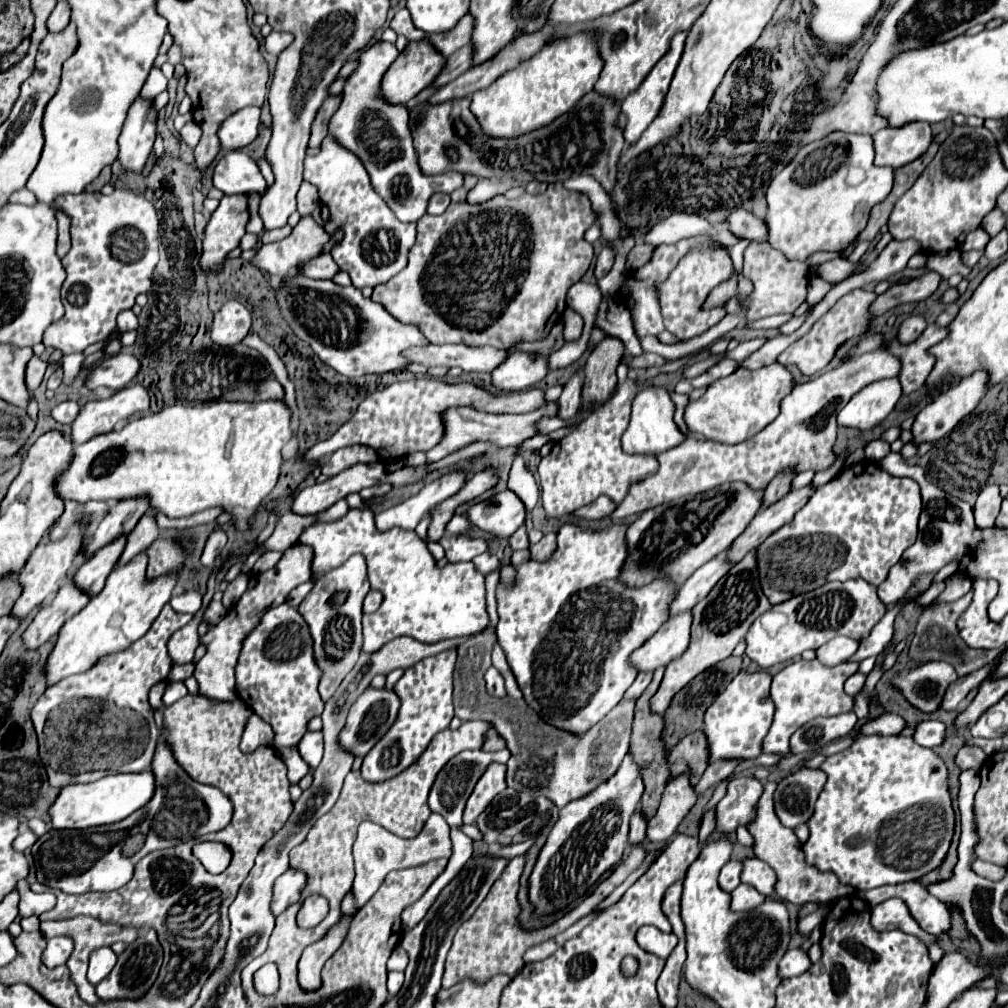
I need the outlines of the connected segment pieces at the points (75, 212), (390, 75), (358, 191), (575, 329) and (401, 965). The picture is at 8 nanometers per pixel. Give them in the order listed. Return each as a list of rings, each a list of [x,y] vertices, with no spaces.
[[[115,189],[111,195],[87,191],[63,195],[61,211],[71,217],[73,243],[71,251],[61,259],[67,273],[61,289],[65,315],[45,329],[41,343],[69,355],[107,339],[115,331],[117,315],[131,309],[137,295],[151,289],[153,271],[159,263],[161,239],[159,217],[153,203],[123,189]]]
[[[427,37],[423,41],[409,43],[383,75],[379,95],[389,105],[403,105],[431,85],[443,65],[445,57],[439,57]]]
[[[329,135],[317,155],[305,157],[303,179],[319,187],[319,197],[329,207],[327,233],[333,233],[335,229],[345,233],[343,241],[331,251],[331,257],[341,271],[349,273],[357,289],[387,283],[387,279],[407,265],[407,253],[415,243],[415,223],[401,223],[391,213],[387,203],[375,193],[359,157],[349,149],[343,149],[343,145]]]
[[[571,307],[565,309],[563,313],[563,323],[565,323],[565,339],[567,341],[575,341],[581,337],[583,331],[583,319],[579,313],[575,313]]]
[[[395,947],[387,961],[387,970],[403,972],[405,970],[405,965],[407,965],[407,962],[408,955],[405,953],[405,949],[401,949],[401,947]]]

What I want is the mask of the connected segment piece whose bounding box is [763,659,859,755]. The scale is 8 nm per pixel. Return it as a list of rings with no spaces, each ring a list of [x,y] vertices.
[[[799,659],[795,663],[789,663],[783,667],[771,683],[771,699],[777,707],[773,725],[763,739],[763,753],[773,755],[789,755],[789,737],[807,721],[815,717],[833,717],[839,713],[847,713],[853,709],[853,697],[849,697],[843,691],[845,673],[851,673],[851,669],[859,669],[859,663],[841,663],[835,667],[825,667],[817,659],[805,661]]]

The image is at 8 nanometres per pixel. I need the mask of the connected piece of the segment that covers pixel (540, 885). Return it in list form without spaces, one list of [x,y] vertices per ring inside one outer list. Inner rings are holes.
[[[627,753],[619,769],[603,785],[561,809],[559,821],[551,829],[529,877],[529,899],[535,905],[535,915],[551,915],[561,905],[575,905],[607,869],[623,859],[625,841],[629,843],[629,819],[639,807],[641,795],[643,781],[639,767]]]

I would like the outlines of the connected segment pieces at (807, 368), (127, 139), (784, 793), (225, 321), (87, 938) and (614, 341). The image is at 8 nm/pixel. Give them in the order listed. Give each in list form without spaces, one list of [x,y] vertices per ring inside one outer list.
[[[855,289],[847,295],[843,295],[819,321],[815,321],[815,325],[811,327],[811,331],[807,335],[803,335],[801,339],[797,339],[793,345],[789,345],[779,357],[777,363],[781,365],[797,365],[799,371],[807,377],[819,373],[821,369],[825,369],[829,365],[829,361],[833,359],[835,351],[849,339],[853,337],[861,337],[863,333],[869,331],[869,325],[873,321],[873,315],[869,313],[871,303],[875,301],[875,293],[865,293],[861,289]]]
[[[137,101],[131,105],[127,123],[119,137],[119,163],[123,173],[141,173],[155,143],[155,121],[157,115],[151,107],[151,101]]]
[[[797,769],[785,775],[775,789],[775,813],[779,821],[795,829],[807,823],[827,777],[821,769]]]
[[[231,299],[215,313],[211,339],[217,345],[233,347],[233,345],[239,345],[245,339],[249,329],[251,329],[249,309],[245,305],[241,305],[239,301]]]
[[[71,917],[71,919],[63,919],[63,921],[45,921],[41,923],[41,933],[51,939],[51,937],[59,937],[59,935],[69,935],[73,941],[75,941],[75,949],[67,961],[67,967],[71,971],[71,977],[77,985],[77,991],[79,991],[79,997],[87,1003],[99,1003],[99,997],[95,995],[95,987],[87,981],[87,961],[89,961],[89,953],[97,947],[105,947],[105,945],[111,945],[115,941],[123,941],[123,943],[131,943],[135,941],[139,929],[135,927],[123,927],[123,925],[115,925],[115,923],[101,923],[99,919],[95,917]]]
[[[607,335],[599,341],[585,365],[585,385],[583,385],[583,407],[601,405],[615,389],[617,375],[615,369],[625,355],[625,345],[621,339]]]

